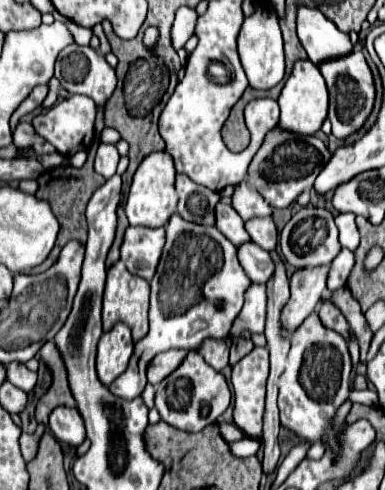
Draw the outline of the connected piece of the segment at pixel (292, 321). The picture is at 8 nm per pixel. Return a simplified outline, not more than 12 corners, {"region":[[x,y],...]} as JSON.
{"region":[[329,265],[295,269],[283,309],[287,333],[327,291]]}

